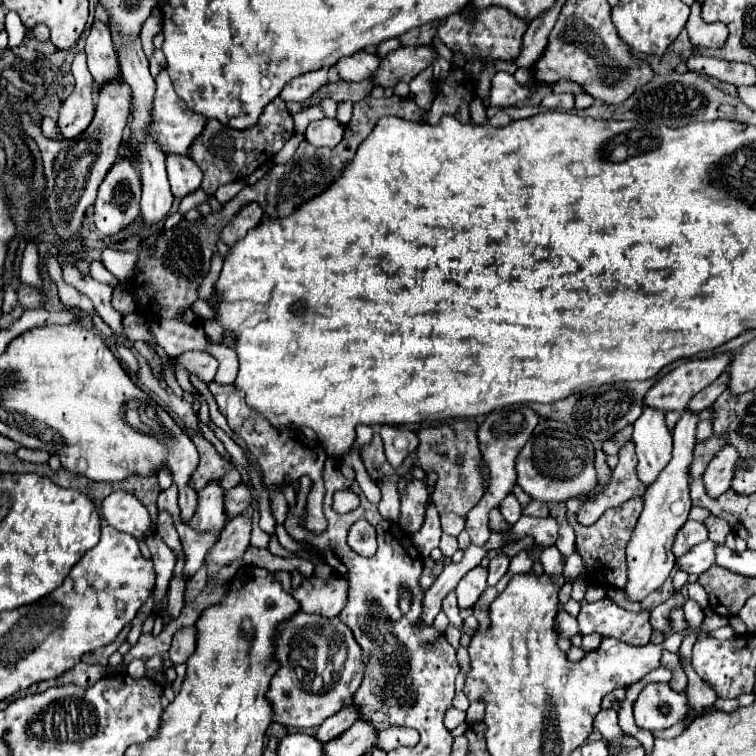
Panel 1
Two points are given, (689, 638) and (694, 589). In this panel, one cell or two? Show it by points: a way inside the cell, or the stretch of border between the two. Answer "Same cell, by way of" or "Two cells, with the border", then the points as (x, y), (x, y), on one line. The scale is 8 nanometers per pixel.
Two cells, with the border (689, 599), (697, 602), (697, 604), (701, 606), (701, 608), (704, 610)

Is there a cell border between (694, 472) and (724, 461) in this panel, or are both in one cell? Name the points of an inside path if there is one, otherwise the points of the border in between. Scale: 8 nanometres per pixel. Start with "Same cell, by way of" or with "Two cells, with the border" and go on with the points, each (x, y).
Two cells, with the border (702, 479), (704, 471), (707, 469), (709, 462), (711, 462), (711, 460), (717, 455), (717, 452), (719, 452), (719, 450), (723, 448), (724, 445)

